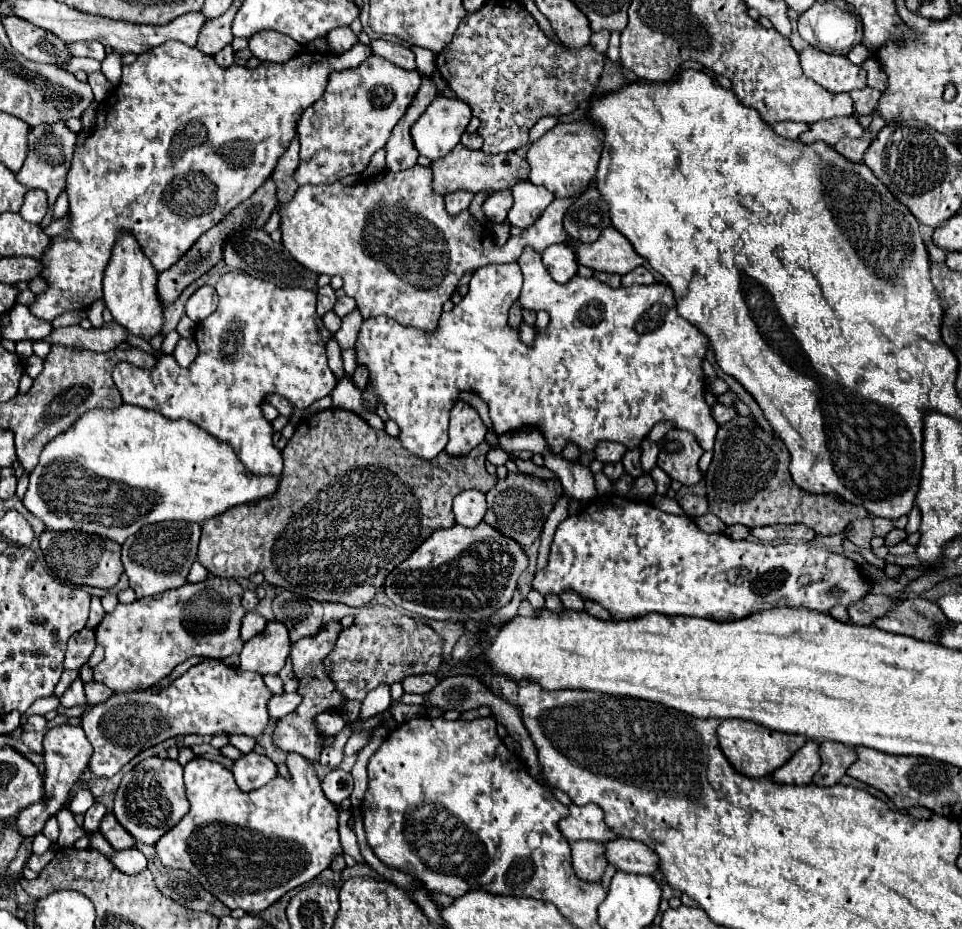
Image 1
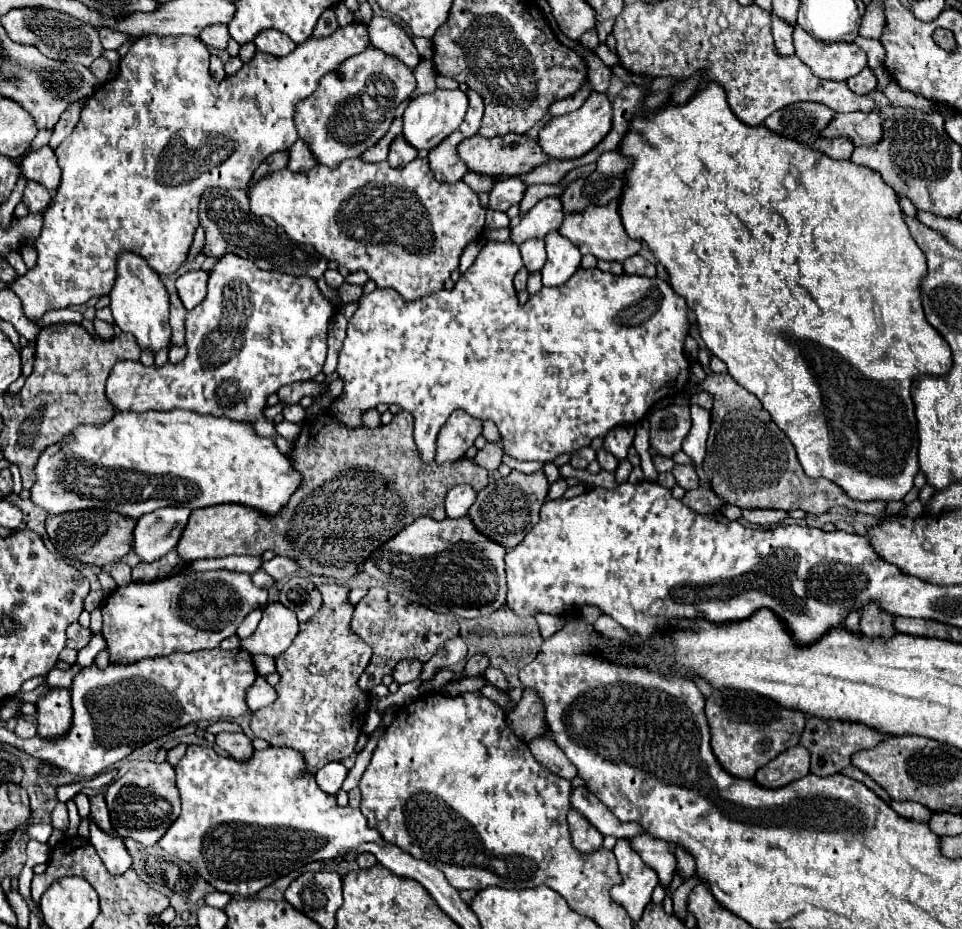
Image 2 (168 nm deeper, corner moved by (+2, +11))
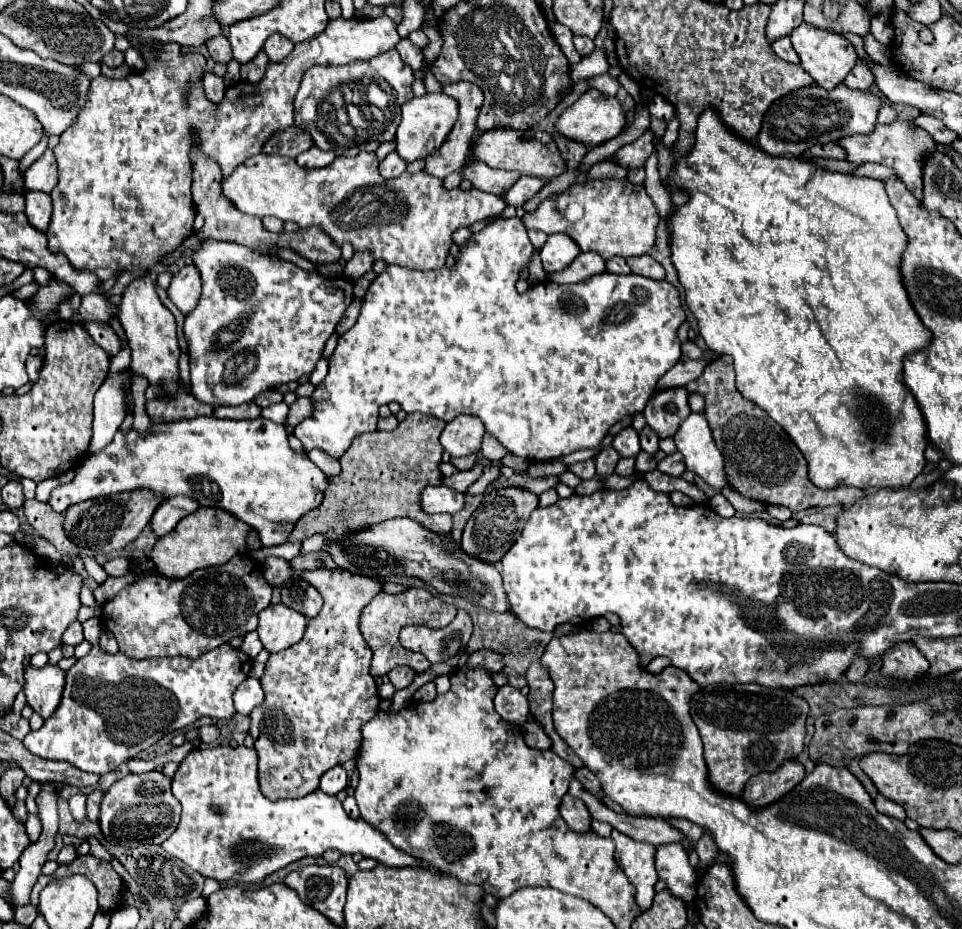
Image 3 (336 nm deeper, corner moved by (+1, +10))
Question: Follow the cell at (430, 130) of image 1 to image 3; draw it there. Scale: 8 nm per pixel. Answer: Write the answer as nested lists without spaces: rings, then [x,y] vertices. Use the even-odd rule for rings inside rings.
[[[426,93],[424,97],[414,97],[402,105],[402,121],[396,129],[396,153],[406,161],[426,159],[436,153],[446,141],[458,119],[458,105],[452,97],[444,93]]]

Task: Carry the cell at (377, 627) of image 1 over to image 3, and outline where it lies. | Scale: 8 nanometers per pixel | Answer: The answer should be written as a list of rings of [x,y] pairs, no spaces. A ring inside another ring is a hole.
[[[408,589],[396,595],[390,593],[378,593],[378,597],[374,597],[362,611],[362,619],[360,619],[360,631],[366,639],[366,643],[370,645],[370,649],[374,651],[372,657],[372,665],[370,665],[370,673],[374,677],[382,677],[388,671],[392,671],[398,665],[410,665],[414,667],[416,663],[424,663],[420,661],[420,653],[412,653],[408,649],[404,649],[398,641],[398,633],[402,627],[406,627],[408,623],[420,623],[426,625],[430,629],[442,629],[446,627],[456,615],[456,607],[450,603],[444,603],[440,597],[432,595],[426,589]]]

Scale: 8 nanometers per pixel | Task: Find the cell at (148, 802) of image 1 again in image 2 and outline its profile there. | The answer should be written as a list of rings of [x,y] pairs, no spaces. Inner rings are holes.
[[[155,760],[137,762],[137,766],[127,770],[127,774],[109,784],[105,800],[117,836],[133,838],[145,846],[153,846],[181,812],[179,788],[175,784],[175,768],[167,760],[161,764],[157,764]]]

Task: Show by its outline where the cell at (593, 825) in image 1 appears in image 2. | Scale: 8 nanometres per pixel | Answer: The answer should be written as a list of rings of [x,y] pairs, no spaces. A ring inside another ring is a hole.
[[[585,786],[573,790],[571,806],[575,812],[585,816],[603,836],[633,838],[641,834],[641,828],[637,828],[637,824],[623,824],[617,820],[617,816],[613,816],[613,812],[609,812],[609,808],[605,808],[605,804],[601,804],[601,800],[597,800],[597,796],[593,796]]]

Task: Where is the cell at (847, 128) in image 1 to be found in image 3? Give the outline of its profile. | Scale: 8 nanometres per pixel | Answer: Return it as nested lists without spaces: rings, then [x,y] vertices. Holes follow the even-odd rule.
[[[896,121],[894,125],[876,125],[872,133],[868,135],[850,135],[838,141],[838,145],[846,151],[846,161],[862,165],[862,163],[880,163],[886,167],[892,167],[902,181],[908,185],[908,189],[914,193],[916,199],[922,201],[922,173],[924,173],[924,159],[928,153],[934,151],[936,143],[934,139],[916,123],[912,121]]]

